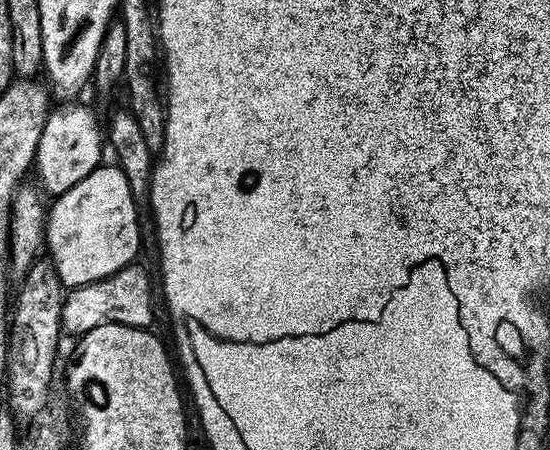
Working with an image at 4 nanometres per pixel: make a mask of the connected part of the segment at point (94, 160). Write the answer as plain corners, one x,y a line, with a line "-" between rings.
63,102
58,105
60,108
52,107
48,111
41,142
35,151
33,172
39,175
38,187
51,198
73,190
73,186
100,167
104,159
103,132
99,129
98,118
85,105
75,103
79,102

